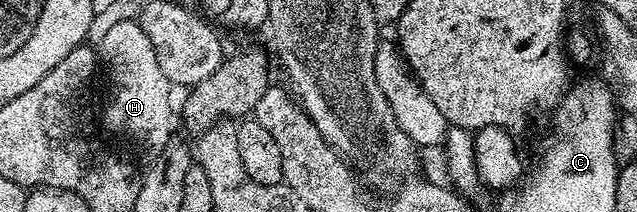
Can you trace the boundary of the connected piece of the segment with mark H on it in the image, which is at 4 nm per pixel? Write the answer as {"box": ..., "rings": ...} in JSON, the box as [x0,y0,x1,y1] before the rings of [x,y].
{"box":[99,19,173,145],"rings":[[[121,19],[111,24],[101,35],[99,59],[113,86],[109,91],[109,104],[105,107],[105,119],[103,115],[104,126],[106,123],[115,134],[126,135],[129,139],[150,139],[157,145],[164,145],[171,137],[172,131],[169,130],[173,127],[173,103],[169,100],[171,84],[167,77],[163,77],[163,69],[159,69],[159,61],[147,33],[143,33],[140,24],[134,20],[132,23],[129,19]]]}

